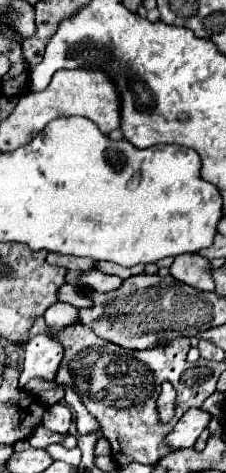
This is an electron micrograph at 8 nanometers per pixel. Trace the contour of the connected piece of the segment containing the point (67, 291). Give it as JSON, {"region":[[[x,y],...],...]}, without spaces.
{"region":[[[65,283],[58,293],[60,302],[66,302],[77,308],[93,307],[93,301],[81,293],[75,286]]]}

